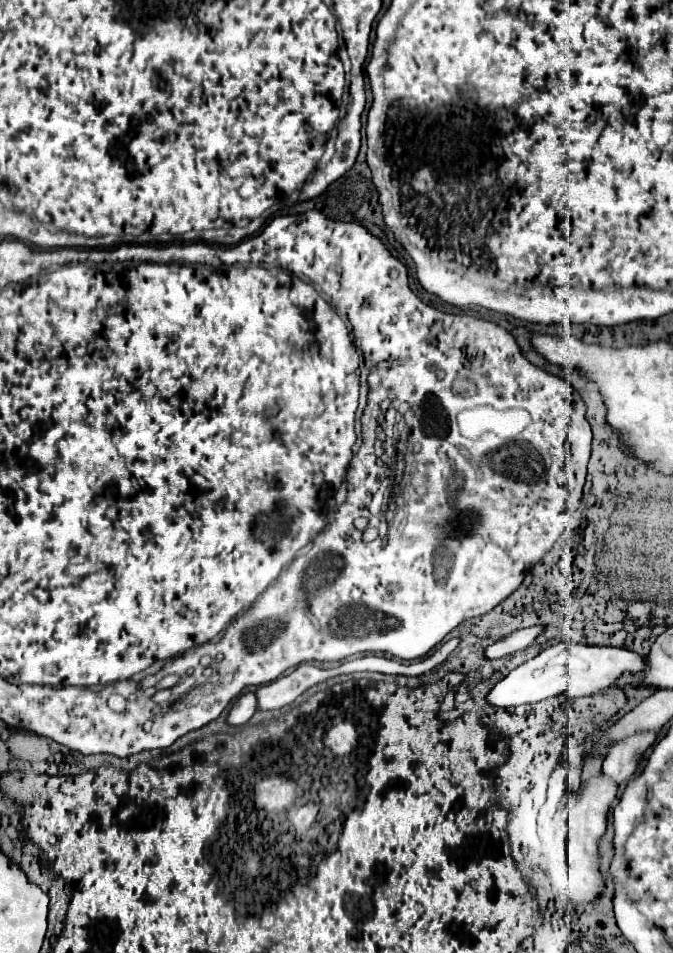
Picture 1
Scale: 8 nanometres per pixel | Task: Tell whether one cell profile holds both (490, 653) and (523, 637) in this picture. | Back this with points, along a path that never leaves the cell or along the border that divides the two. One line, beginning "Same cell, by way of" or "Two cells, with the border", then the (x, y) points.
Same cell, by way of (506, 647)

